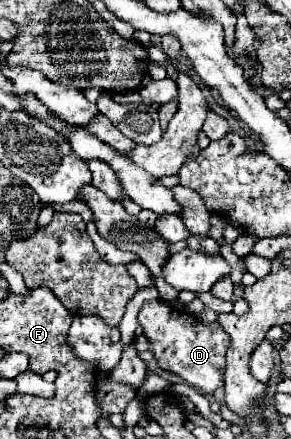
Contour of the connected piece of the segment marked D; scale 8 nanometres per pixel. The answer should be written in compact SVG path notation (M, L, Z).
M164 300L146 302L138 314L138 320L144 328L144 336L150 340L150 350L154 352L160 368L182 376L190 386L200 388L206 394L214 394L220 386L224 386L224 356L230 346L230 336L224 332L220 322L206 326L192 314L170 310Z

